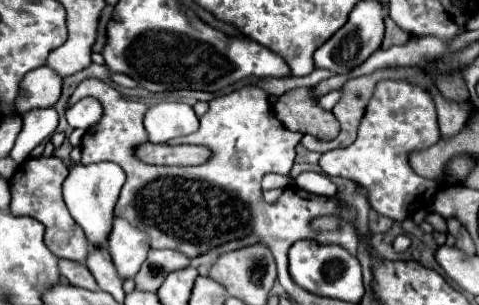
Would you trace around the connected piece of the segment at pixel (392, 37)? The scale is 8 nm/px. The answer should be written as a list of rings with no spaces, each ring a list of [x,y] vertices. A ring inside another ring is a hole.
[[[385,17],[385,39],[381,49],[389,49],[391,45],[403,45],[409,41],[409,35],[403,33],[389,17]]]

